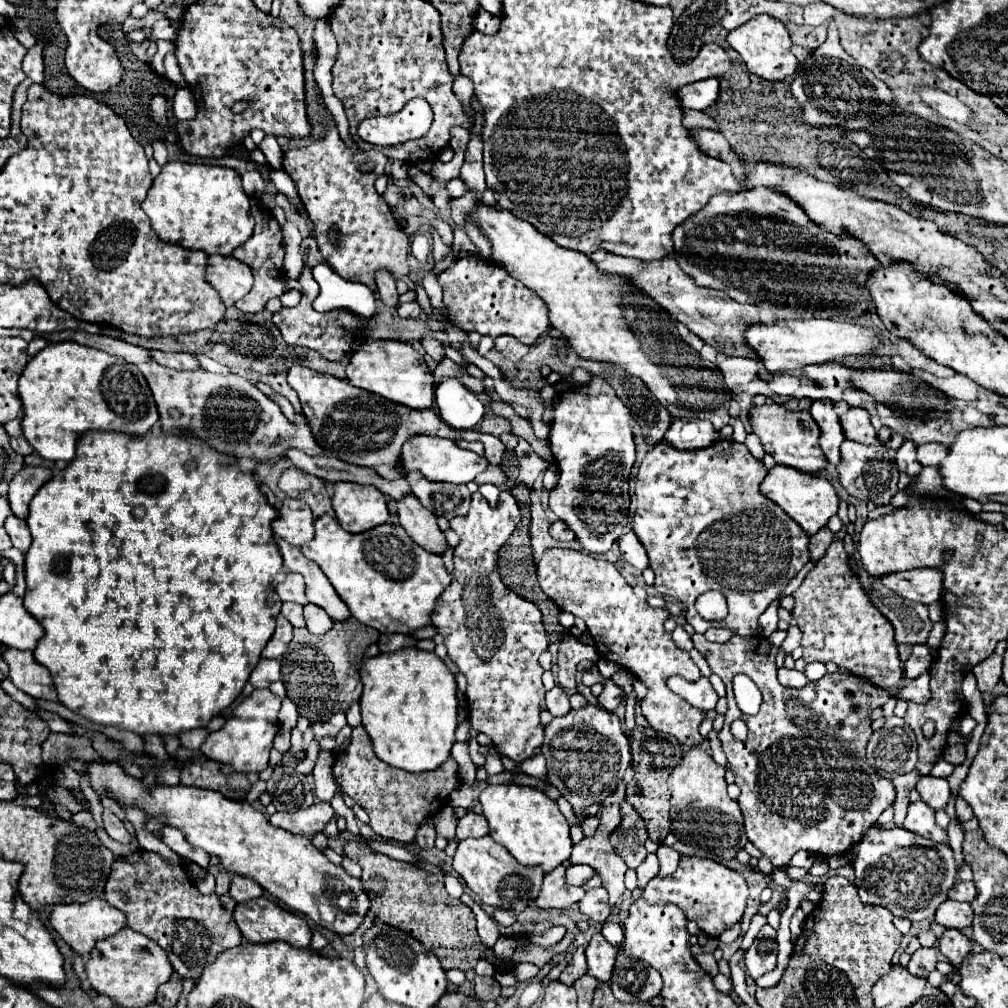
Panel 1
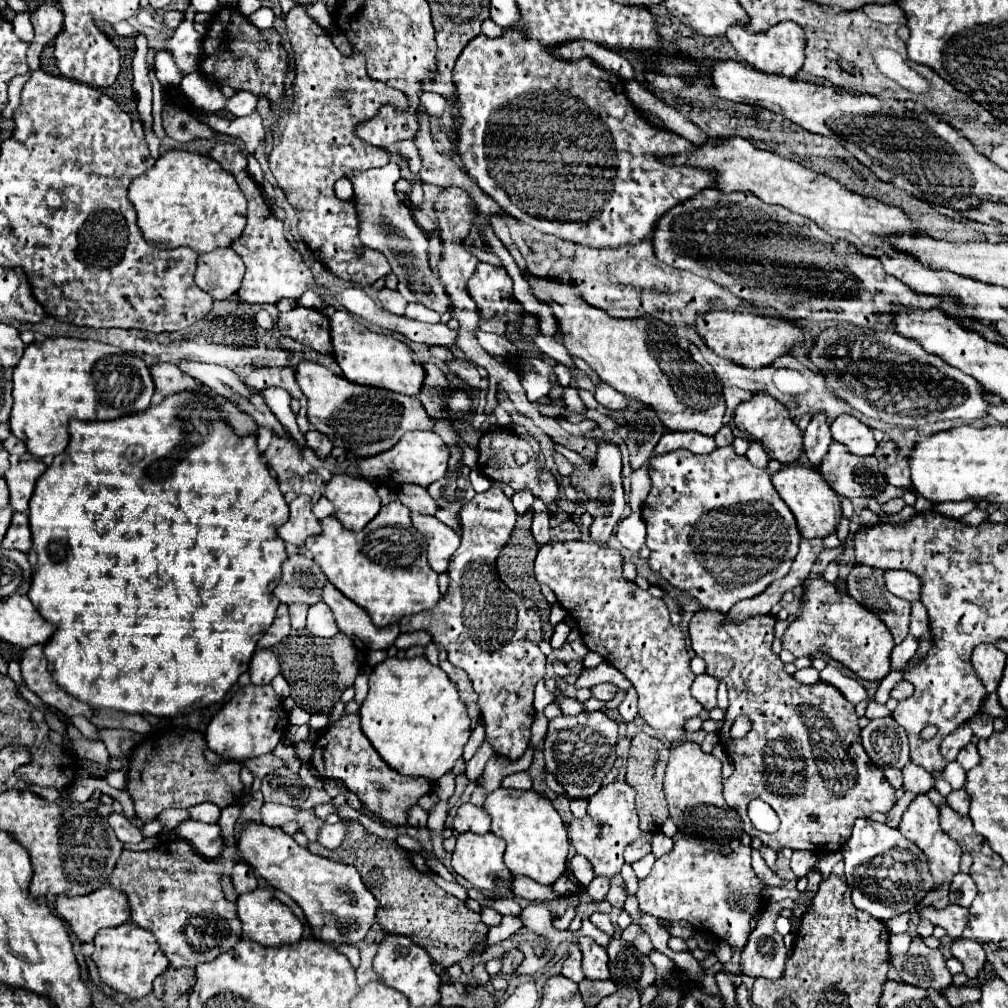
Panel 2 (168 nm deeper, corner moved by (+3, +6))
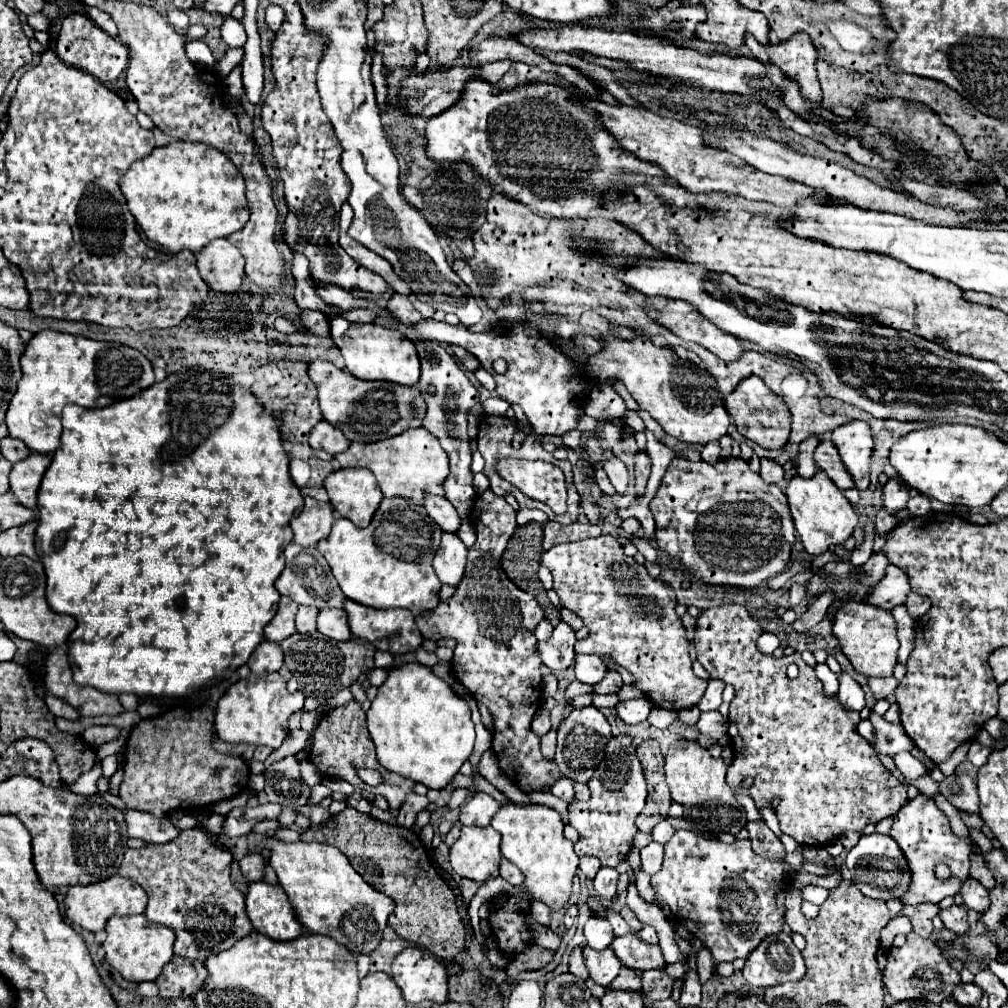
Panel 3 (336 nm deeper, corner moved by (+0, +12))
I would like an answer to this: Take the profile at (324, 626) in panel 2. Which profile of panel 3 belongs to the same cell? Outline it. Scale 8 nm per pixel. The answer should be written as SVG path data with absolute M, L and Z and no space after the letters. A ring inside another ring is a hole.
M321 609L317 615L317 631L331 637L331 639L349 639L351 631L345 619L345 611L343 609Z

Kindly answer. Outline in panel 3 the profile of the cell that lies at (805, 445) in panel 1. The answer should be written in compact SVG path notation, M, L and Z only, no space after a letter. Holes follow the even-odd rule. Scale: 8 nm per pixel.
M751 375L745 381L741 381L735 387L735 391L725 397L725 409L733 417L739 433L745 435L747 439L753 439L765 449L777 449L777 451L787 445L791 433L791 413L785 401L779 395L775 395L759 377Z

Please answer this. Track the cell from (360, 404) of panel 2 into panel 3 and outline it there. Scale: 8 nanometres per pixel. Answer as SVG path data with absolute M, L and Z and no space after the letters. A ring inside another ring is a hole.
M319 359L309 363L309 377L311 377L311 381L315 383L315 387L319 391L319 405L321 405L323 419L329 421L331 425L339 427L349 441L389 439L389 437L395 437L395 435L403 433L409 427L419 427L423 417L425 417L425 401L423 401L423 397L421 397L417 387L405 387L405 385L387 383L387 381L355 379L349 371L337 369L333 363L319 361Z

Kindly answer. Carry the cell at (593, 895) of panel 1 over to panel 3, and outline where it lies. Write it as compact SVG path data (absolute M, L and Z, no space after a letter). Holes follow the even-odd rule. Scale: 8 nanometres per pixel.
M601 867L593 879L593 885L595 885L595 891L601 899L607 899L611 901L615 897L615 887L617 887L617 877L619 873L611 867Z

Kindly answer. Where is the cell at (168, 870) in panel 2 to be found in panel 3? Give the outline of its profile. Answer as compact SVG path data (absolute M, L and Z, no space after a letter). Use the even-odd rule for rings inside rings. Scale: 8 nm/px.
M193 827L187 831L181 831L179 837L175 837L169 843L163 845L147 845L143 849L127 849L123 863L119 867L121 877L129 877L137 881L145 893L149 895L149 903L145 909L145 917L153 923L165 925L175 933L175 955L179 957L189 957L189 959L199 959L205 961L209 955L217 955L239 939L247 937L251 933L251 923L245 913L245 895L239 893L233 883L231 883L231 853L207 835L201 827Z

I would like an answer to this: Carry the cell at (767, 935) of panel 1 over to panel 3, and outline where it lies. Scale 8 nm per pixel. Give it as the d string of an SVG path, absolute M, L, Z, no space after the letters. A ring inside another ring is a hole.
M785 931L763 937L761 943L749 953L743 967L743 977L755 987L799 981L803 975L803 957Z

